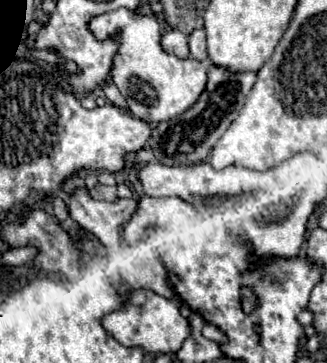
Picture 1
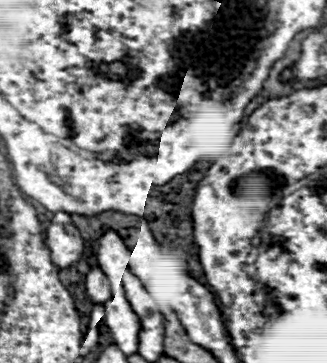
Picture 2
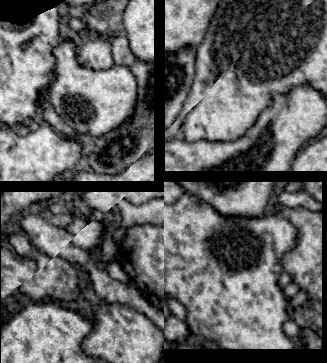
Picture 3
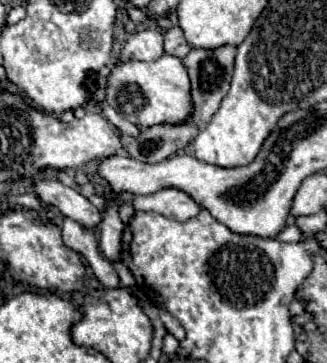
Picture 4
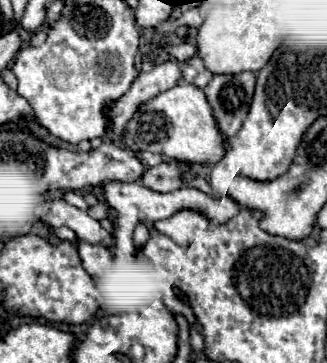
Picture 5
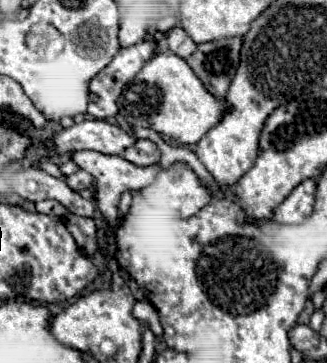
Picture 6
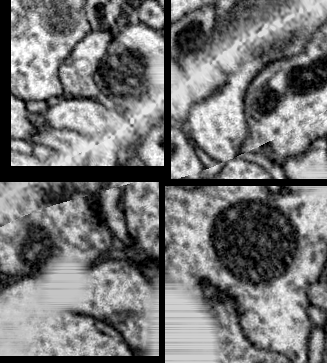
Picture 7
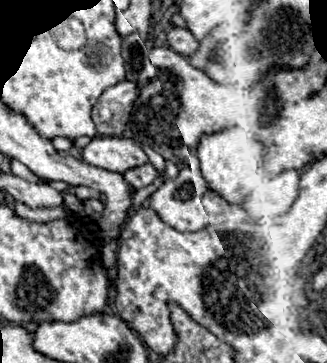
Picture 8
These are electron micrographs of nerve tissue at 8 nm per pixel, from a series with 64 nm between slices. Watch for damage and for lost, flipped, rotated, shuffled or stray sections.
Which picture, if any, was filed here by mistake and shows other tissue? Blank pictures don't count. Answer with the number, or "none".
2

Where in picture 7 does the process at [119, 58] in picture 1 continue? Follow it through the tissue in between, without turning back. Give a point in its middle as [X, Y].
[143, 72]

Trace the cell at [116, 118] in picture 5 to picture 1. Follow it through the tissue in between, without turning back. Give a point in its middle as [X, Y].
[174, 42]

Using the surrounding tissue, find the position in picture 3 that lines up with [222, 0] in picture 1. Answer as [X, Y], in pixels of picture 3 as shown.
[137, 2]

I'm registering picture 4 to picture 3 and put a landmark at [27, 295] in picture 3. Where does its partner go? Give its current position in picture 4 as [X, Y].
[27, 278]

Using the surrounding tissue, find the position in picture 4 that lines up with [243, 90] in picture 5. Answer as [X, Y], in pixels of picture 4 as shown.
[225, 60]

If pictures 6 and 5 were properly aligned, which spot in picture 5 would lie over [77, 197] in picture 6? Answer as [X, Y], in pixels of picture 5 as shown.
[92, 223]

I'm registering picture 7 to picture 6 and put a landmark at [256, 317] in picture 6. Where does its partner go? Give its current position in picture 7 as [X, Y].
[277, 282]

